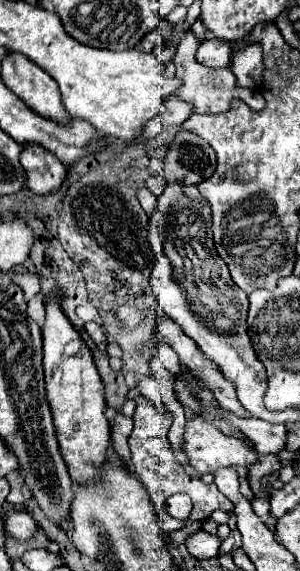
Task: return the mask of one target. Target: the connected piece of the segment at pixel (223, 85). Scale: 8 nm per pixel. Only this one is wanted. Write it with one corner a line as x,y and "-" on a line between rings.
189,29
189,31
185,31
185,35
177,47
177,55
173,59
175,69
177,69
177,77
183,79
183,87
177,91
177,95
185,101
191,101
195,105
197,113
223,113
223,111
227,111
227,107
231,105
231,99
235,99
235,97
243,99
253,111
263,111
267,107
263,93
235,87
235,77
231,75
231,69
209,69
209,67
199,65
195,59
197,47
199,47
199,39

